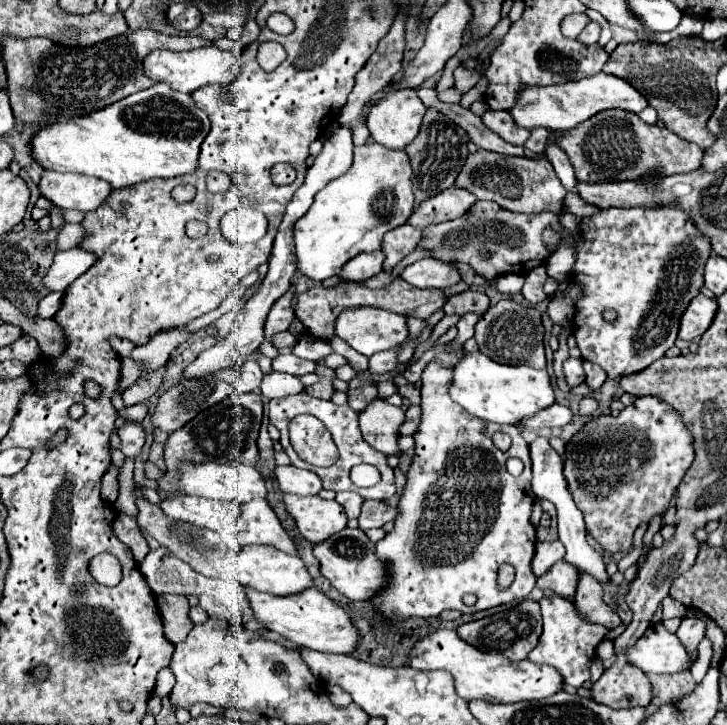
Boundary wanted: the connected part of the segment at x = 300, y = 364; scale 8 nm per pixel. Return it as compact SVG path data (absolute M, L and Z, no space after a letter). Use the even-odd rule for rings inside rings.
M278 355L274 359L274 369L278 371L288 371L292 375L304 375L304 373L312 373L312 361L304 361L296 355Z

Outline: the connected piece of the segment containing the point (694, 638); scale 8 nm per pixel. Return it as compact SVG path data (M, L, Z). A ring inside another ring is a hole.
M684 617L680 629L676 631L682 645L692 653L696 651L698 643L704 639L704 633L706 633L706 621L700 617Z

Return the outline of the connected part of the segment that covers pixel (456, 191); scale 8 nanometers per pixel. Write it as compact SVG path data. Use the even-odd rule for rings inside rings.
M450 187L442 193L438 193L436 197L430 197L426 201L422 201L414 213L408 217L408 223L412 227L424 229L428 225L434 223L442 223L442 221L450 221L456 217L462 217L462 213L466 213L478 199L468 193L466 189L460 187Z

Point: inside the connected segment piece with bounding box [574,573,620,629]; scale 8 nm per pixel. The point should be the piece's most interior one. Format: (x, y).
(589, 599)

